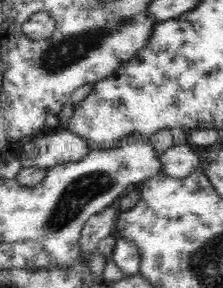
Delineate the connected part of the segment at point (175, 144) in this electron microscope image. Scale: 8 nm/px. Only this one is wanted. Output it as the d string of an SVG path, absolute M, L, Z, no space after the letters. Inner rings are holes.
M173 140L159 160L160 171L172 179L184 179L199 167L197 146L184 140Z

